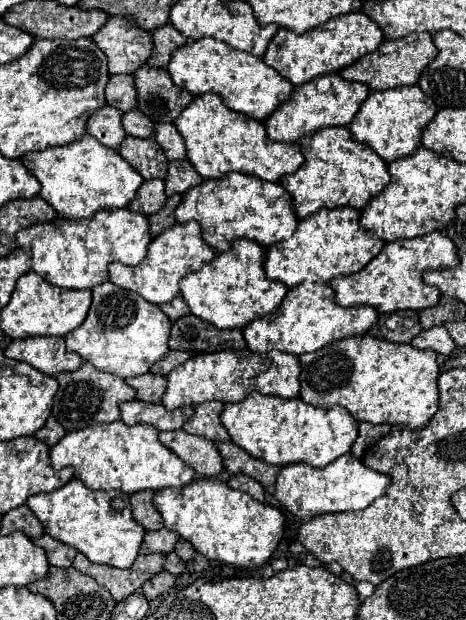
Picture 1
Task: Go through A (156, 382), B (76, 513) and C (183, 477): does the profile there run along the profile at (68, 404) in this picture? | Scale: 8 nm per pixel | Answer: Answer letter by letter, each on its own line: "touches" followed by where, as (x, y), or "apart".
A: touches (130, 386)
B: apart
C: touches (92, 424)

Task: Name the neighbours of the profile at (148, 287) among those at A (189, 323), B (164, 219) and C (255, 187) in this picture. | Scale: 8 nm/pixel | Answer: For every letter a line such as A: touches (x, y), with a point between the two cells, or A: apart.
A: apart
B: touches (164, 230)
C: touches (200, 232)

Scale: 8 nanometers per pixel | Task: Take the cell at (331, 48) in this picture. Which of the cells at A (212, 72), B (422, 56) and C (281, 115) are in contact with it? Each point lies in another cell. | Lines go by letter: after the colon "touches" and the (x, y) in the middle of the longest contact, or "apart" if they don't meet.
A: touches (277, 72)
B: touches (361, 56)
C: touches (316, 77)

